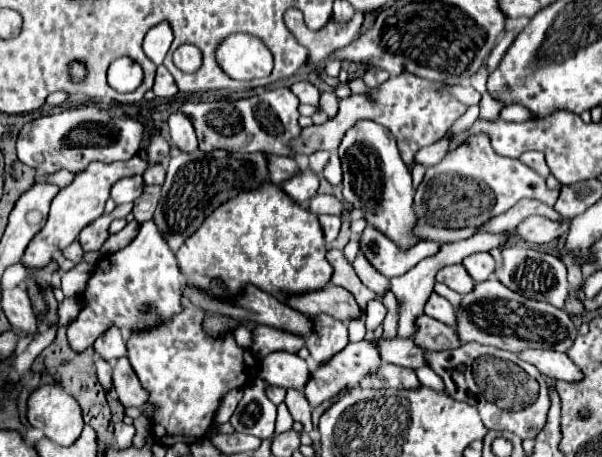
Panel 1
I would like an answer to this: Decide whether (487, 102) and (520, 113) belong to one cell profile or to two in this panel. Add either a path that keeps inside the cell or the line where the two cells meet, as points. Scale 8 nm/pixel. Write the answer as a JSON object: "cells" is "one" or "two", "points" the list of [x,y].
{"cells":"two","points":[[500,120],[501,110],[503,110],[503,108],[506,107],[506,105]]}

